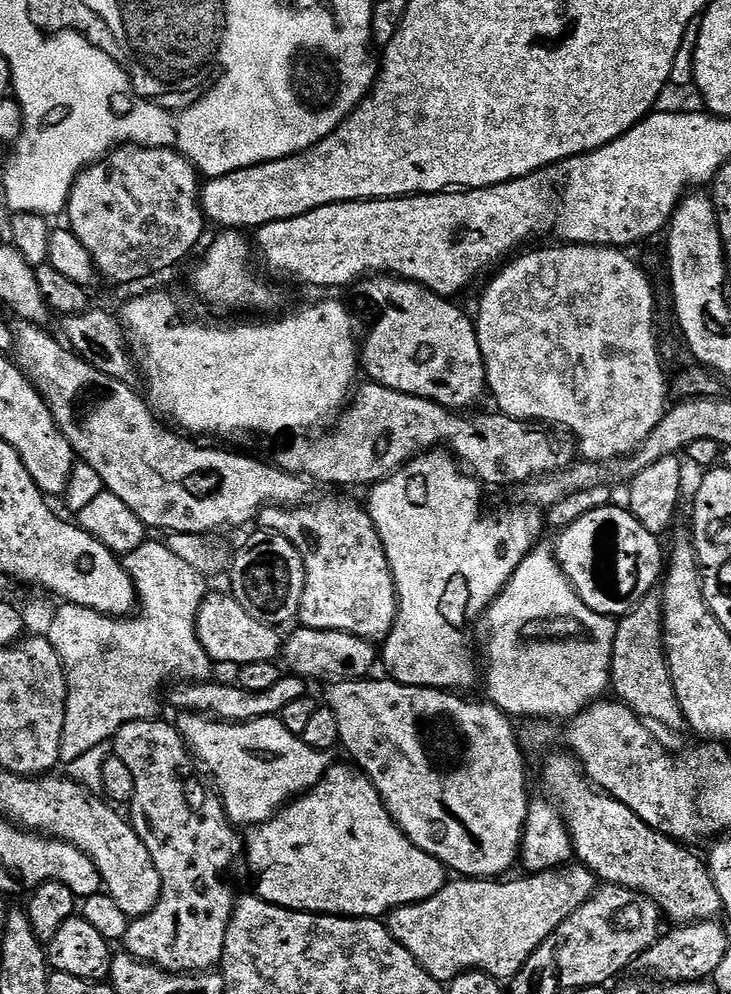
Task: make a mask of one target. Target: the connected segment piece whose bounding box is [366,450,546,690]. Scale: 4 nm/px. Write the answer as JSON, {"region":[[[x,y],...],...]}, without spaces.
{"region":[[[433,450],[423,452],[420,456],[398,469],[390,478],[371,485],[366,501],[368,516],[374,522],[378,530],[378,538],[382,538],[382,546],[386,550],[386,558],[390,562],[390,574],[394,574],[396,583],[396,597],[398,598],[398,614],[390,634],[382,641],[382,656],[388,660],[412,660],[412,676],[410,683],[419,688],[443,688],[445,690],[464,690],[460,688],[472,688],[478,684],[478,668],[476,672],[476,660],[478,664],[478,652],[472,649],[472,636],[468,633],[468,616],[483,617],[488,607],[498,599],[500,592],[510,582],[514,570],[522,561],[531,554],[533,548],[541,543],[540,535],[546,532],[546,516],[541,509],[531,503],[523,502],[517,508],[504,508],[501,512],[484,512],[484,492],[479,480],[469,474],[458,463],[455,455],[448,450]]]}

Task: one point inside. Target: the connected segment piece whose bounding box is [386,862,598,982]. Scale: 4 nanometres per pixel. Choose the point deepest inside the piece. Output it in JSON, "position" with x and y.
{"position":[478,924]}

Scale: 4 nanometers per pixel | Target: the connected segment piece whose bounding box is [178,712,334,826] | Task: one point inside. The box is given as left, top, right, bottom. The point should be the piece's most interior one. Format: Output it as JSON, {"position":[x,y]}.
{"position":[256,770]}

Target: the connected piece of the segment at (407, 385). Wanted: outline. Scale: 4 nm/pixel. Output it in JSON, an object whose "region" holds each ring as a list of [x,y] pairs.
{"region":[[[373,274],[357,283],[354,291],[356,291],[356,304],[360,308],[365,308],[376,321],[368,328],[368,337],[362,340],[362,372],[365,377],[373,384],[381,384],[390,390],[398,390],[402,394],[410,394],[417,396],[423,400],[429,400],[435,404],[441,404],[442,407],[449,410],[472,410],[476,403],[483,396],[486,396],[488,379],[486,378],[486,370],[484,369],[484,359],[482,358],[482,350],[478,346],[478,338],[476,337],[476,325],[473,317],[468,316],[462,309],[456,305],[447,296],[440,296],[437,292],[432,292],[426,286],[415,284],[412,280],[402,280],[393,278],[387,274]]]}

